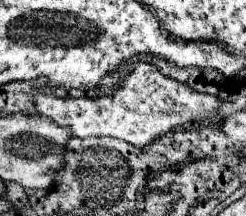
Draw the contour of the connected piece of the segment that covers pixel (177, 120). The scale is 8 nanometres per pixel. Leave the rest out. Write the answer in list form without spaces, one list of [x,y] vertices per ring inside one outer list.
[[[134,63],[132,71],[122,79],[122,85],[112,95],[58,99],[50,93],[44,93],[42,89],[36,89],[32,101],[38,115],[50,117],[60,127],[68,127],[72,131],[72,137],[106,135],[106,137],[122,139],[134,147],[144,147],[156,137],[162,137],[162,133],[168,133],[170,129],[186,127],[188,123],[194,121],[198,123],[214,121],[218,125],[222,125],[224,121],[218,117],[220,97],[198,93],[186,83],[164,77],[150,63]]]

